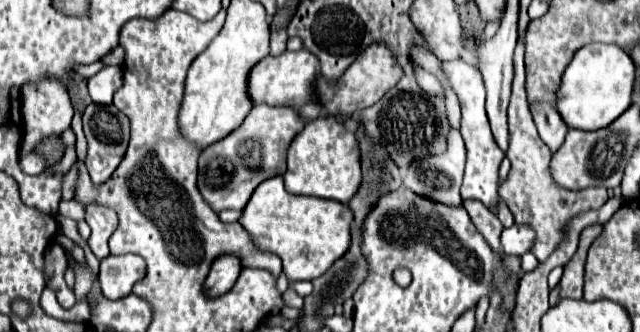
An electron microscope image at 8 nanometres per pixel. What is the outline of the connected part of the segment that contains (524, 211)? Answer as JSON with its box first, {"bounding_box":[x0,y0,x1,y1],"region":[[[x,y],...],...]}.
{"bounding_box":[499,42,607,262],"region":[[[523,42],[517,44],[515,50],[515,80],[513,80],[513,94],[509,104],[509,150],[507,158],[511,160],[511,172],[507,182],[499,186],[501,200],[509,206],[509,210],[515,216],[517,224],[529,224],[537,232],[537,242],[533,246],[533,254],[539,262],[547,262],[547,258],[561,246],[561,240],[565,238],[565,226],[583,212],[599,210],[607,202],[607,190],[605,188],[583,188],[583,190],[569,190],[559,186],[553,180],[553,174],[549,170],[551,154],[549,148],[541,142],[529,102],[525,96],[525,62],[523,62]]]}

